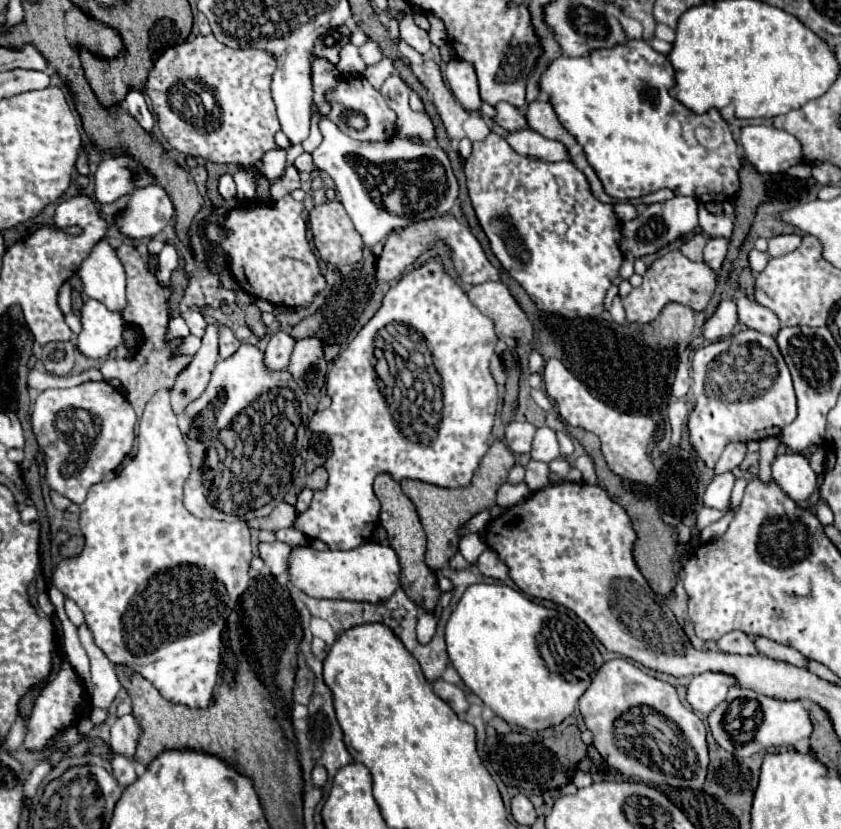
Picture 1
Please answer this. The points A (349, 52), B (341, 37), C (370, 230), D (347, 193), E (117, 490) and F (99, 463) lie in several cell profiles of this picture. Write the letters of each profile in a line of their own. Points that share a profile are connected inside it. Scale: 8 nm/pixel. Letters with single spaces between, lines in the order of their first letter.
A
B
C D
E
F

